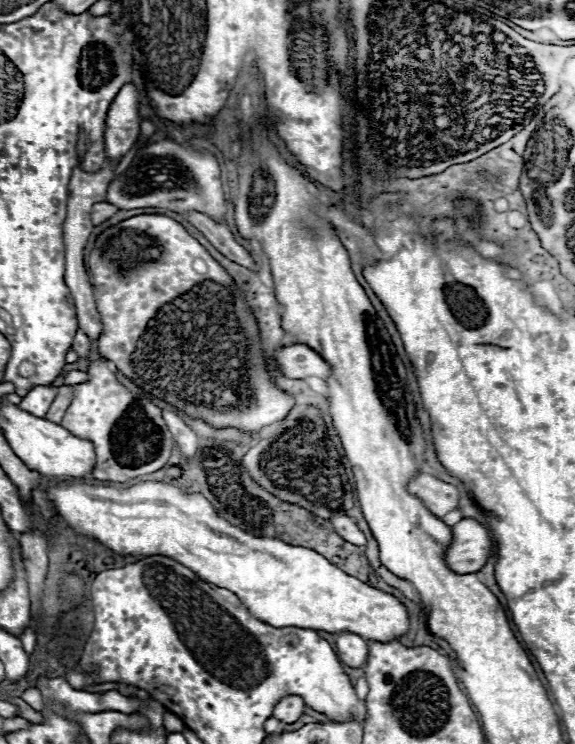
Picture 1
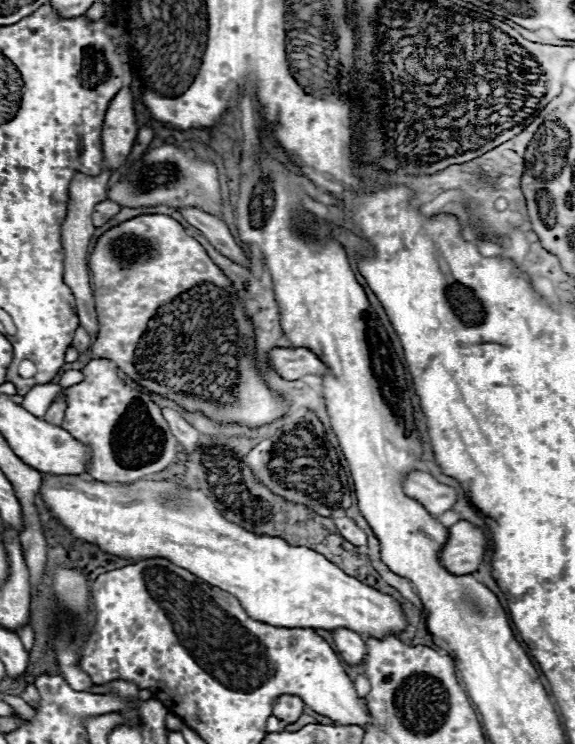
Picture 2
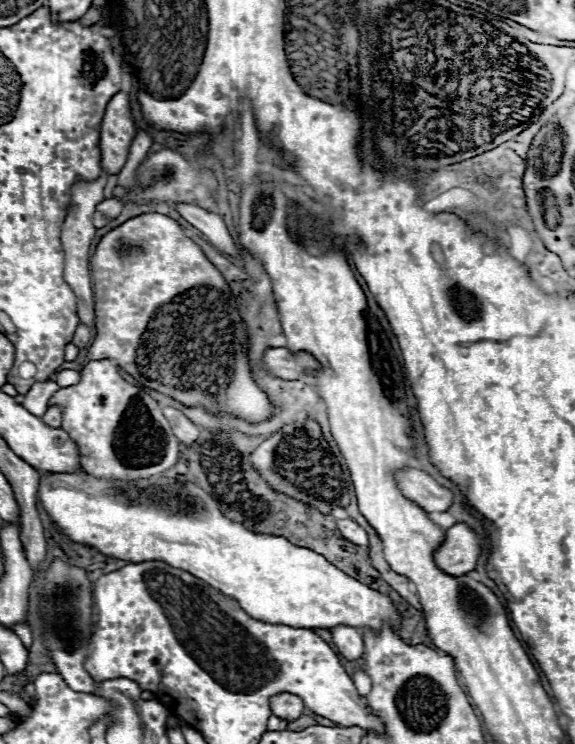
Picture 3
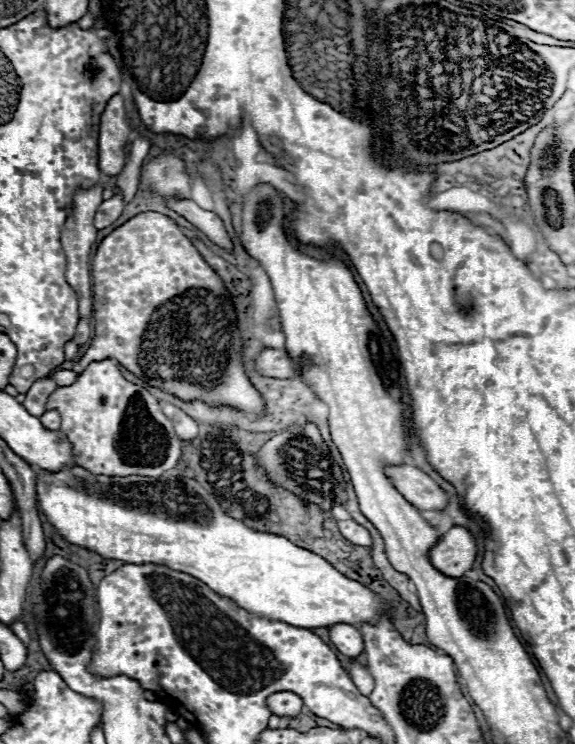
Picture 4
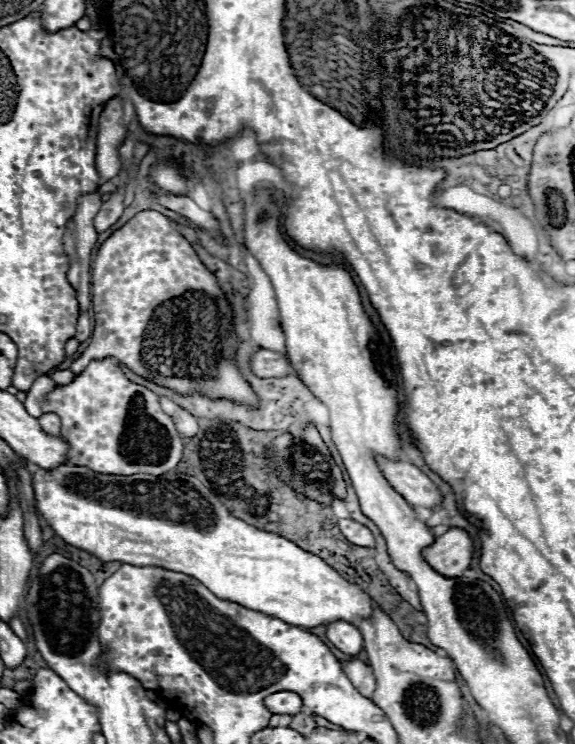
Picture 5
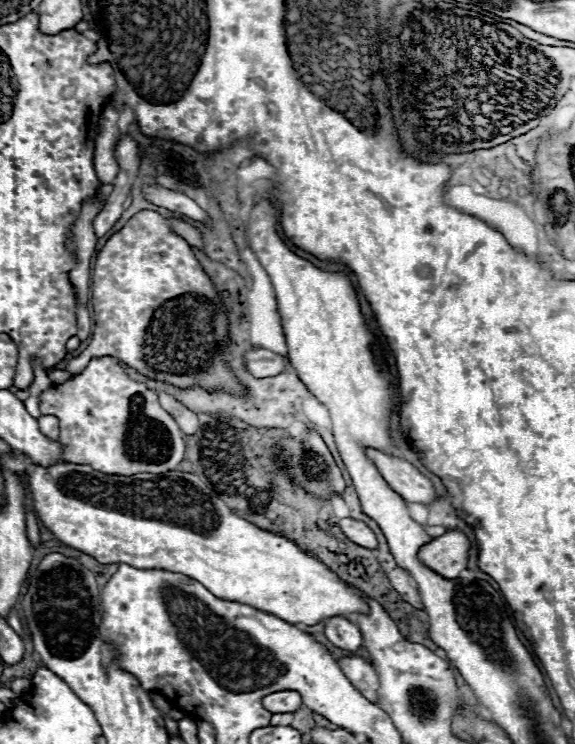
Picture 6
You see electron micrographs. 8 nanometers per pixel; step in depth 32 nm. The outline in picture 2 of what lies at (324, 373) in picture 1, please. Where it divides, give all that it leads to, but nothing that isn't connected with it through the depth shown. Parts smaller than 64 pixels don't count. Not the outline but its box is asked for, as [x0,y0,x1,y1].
[268,348,326,380]

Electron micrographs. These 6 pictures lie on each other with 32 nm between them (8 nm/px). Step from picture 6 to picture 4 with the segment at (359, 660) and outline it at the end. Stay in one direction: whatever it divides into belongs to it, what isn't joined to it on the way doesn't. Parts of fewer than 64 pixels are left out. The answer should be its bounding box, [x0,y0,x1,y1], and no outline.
[348,662,374,696]

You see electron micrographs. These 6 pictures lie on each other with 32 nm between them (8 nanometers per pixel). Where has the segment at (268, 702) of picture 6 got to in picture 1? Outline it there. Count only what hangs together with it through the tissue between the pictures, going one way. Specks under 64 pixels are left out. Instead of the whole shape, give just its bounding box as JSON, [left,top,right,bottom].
[274,696,304,724]

